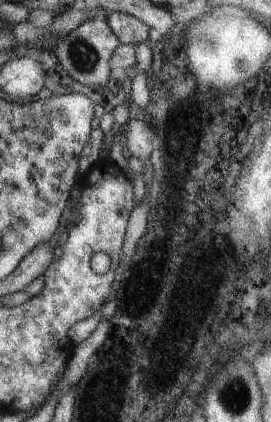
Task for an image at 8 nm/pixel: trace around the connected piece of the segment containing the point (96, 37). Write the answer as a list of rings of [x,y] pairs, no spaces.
[[[99,17],[87,20],[76,30],[66,34],[56,44],[54,51],[60,65],[71,75],[77,82],[81,82],[86,86],[106,85],[111,76],[109,68],[110,58],[114,55],[116,48],[120,42],[114,35],[114,32],[107,24],[107,20]]]

